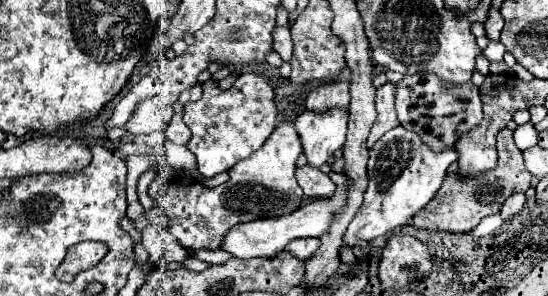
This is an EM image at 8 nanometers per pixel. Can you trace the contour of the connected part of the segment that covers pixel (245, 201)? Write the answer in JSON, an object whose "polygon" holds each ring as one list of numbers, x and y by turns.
{"polygon":[[293,120,281,122,257,152,229,170,229,180,219,188,201,186,197,180,179,184,173,170,161,170,155,176,155,184,167,182,167,194,157,200,157,206,167,214,171,232,179,238,183,248,217,250,221,238,233,224,293,212,301,206,303,192,295,180,295,164,301,152,301,138,297,136]]}

